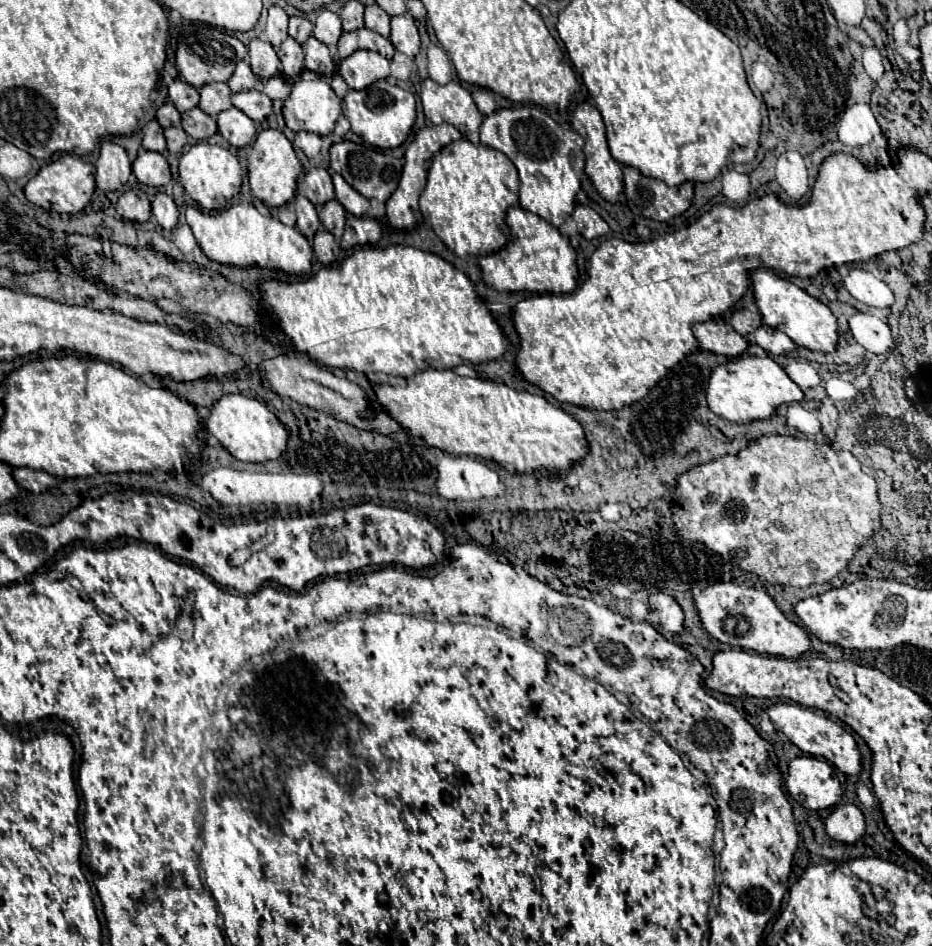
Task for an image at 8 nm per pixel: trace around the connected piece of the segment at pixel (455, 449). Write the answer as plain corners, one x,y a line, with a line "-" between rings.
425,369
425,371
419,371
417,375
409,377
407,379
407,385
371,385
367,389
367,397
369,397
369,415
375,417
379,411
385,411
393,421
397,421
401,425
401,429
409,435
409,437
421,437
429,447
437,447
445,453
451,453
451,455
473,455
473,457
481,457
481,459
493,459
497,463
501,463
501,467
505,467
507,471
513,471
513,473
531,473
535,469
547,469
547,471
563,471
567,469
571,463
575,461
581,461
585,451
587,451
587,443
583,439
583,429
581,425
569,415
565,413
563,409
557,409
555,405
551,405
545,397
539,397
539,395
531,395
527,391
515,391
515,389
509,389
507,385
503,383
495,383
495,381
489,381
489,379
481,379
481,377
459,377
455,375
451,369

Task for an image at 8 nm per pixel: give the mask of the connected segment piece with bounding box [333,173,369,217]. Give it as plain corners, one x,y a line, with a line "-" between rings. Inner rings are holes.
333,173
333,183
335,183
335,195
341,201
341,205
345,205
345,209
349,213
353,213
355,217
363,217
369,211
369,201
357,191
353,189
339,173

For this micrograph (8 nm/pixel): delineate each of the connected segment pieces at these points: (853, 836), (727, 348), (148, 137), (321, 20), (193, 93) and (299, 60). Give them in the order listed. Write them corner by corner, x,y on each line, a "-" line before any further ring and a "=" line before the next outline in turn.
853,803
839,805
825,821
825,829
829,837
841,843
855,843
865,833
865,817
861,809
=
723,319
697,323
691,327
693,335
699,343
699,349
711,351
725,357
737,357
747,349
747,339
735,333
=
155,119
143,127
143,147
149,151
157,151
157,153
163,153
167,149
163,127
=
323,9
323,11
319,13
319,17
317,17
313,35
315,35
319,41
325,41
325,45
329,45
329,49
335,49
339,37
343,35
339,15
333,13
333,11
329,11
329,9
=
175,79
169,85
169,99
171,99
171,103
181,113
185,113
185,111
197,107
197,103
199,103
199,91
193,85
189,85
189,83
181,81
181,79
=
287,37
281,43
281,47
277,49
277,55
281,59
285,75
297,77
305,69
305,65
303,65
303,49
301,49
301,45
293,37

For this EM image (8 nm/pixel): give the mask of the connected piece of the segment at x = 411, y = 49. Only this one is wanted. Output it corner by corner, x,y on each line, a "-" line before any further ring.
397,15
391,17
391,43
397,51
405,53
407,57
415,57
419,53
419,33
417,25
411,15

